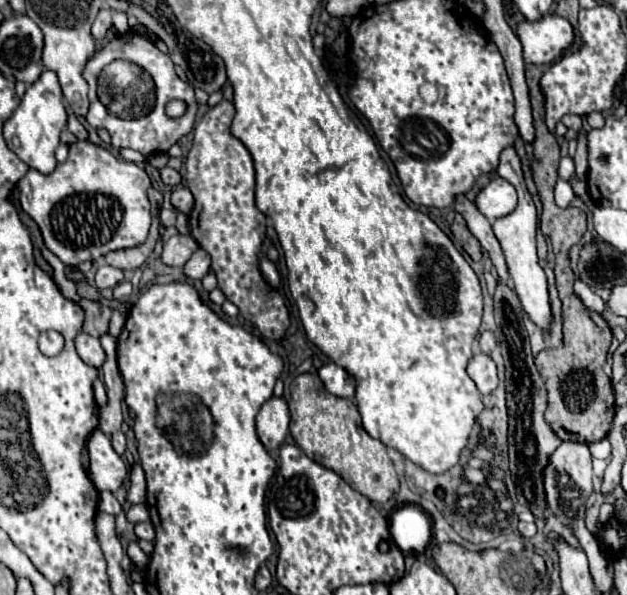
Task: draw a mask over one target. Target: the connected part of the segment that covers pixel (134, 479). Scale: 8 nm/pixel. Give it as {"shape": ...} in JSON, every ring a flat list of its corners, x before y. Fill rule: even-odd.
{"shape":[[139,465,133,467,131,471,131,489,127,493,127,501,129,503,145,503,145,495,147,495,147,489,145,489,145,475,143,475,143,469]]}

